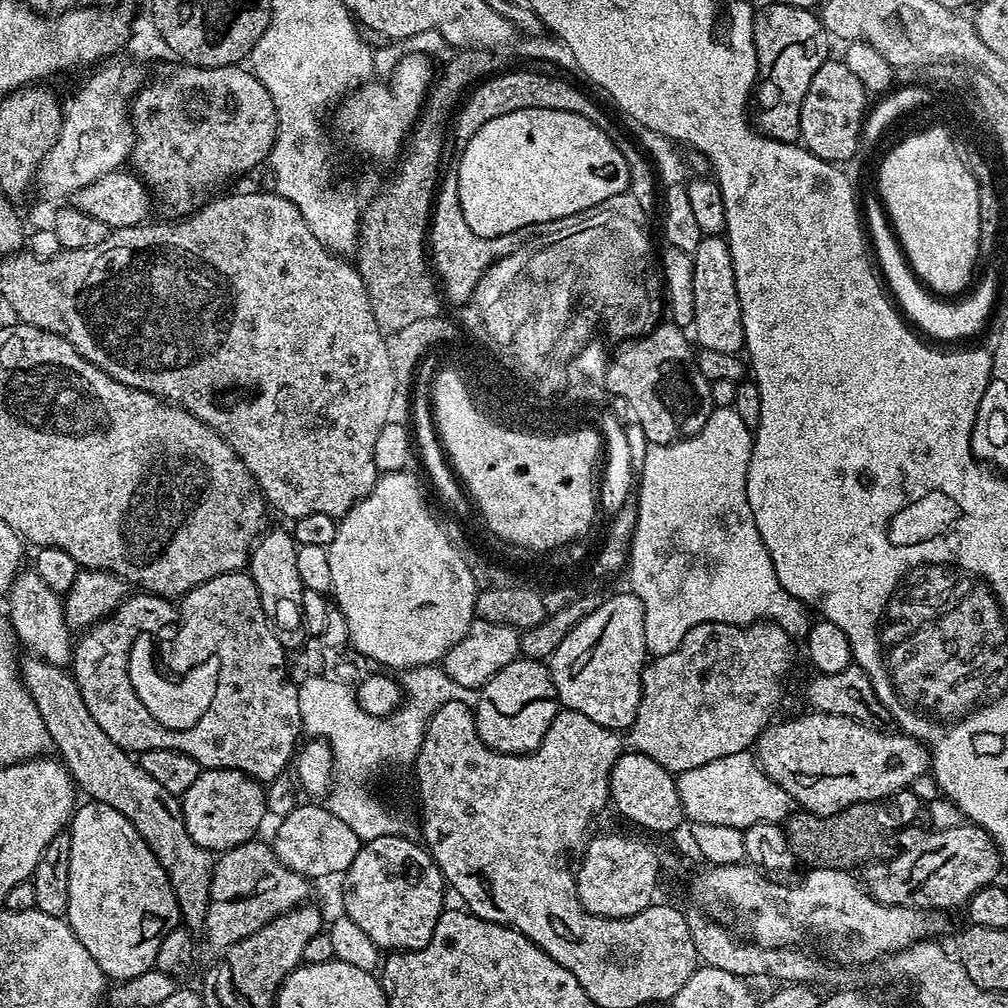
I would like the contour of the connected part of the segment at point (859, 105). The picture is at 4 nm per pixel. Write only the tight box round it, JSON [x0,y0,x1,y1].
[800,59,870,162]

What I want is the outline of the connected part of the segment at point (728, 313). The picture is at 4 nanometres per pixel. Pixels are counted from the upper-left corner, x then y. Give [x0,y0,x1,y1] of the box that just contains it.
[692,235,744,353]

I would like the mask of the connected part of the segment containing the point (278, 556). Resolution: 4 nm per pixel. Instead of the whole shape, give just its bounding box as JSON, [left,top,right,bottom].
[246,527,306,633]

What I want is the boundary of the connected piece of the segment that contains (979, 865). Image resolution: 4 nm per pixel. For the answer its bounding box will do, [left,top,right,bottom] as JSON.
[916,822,1002,910]

